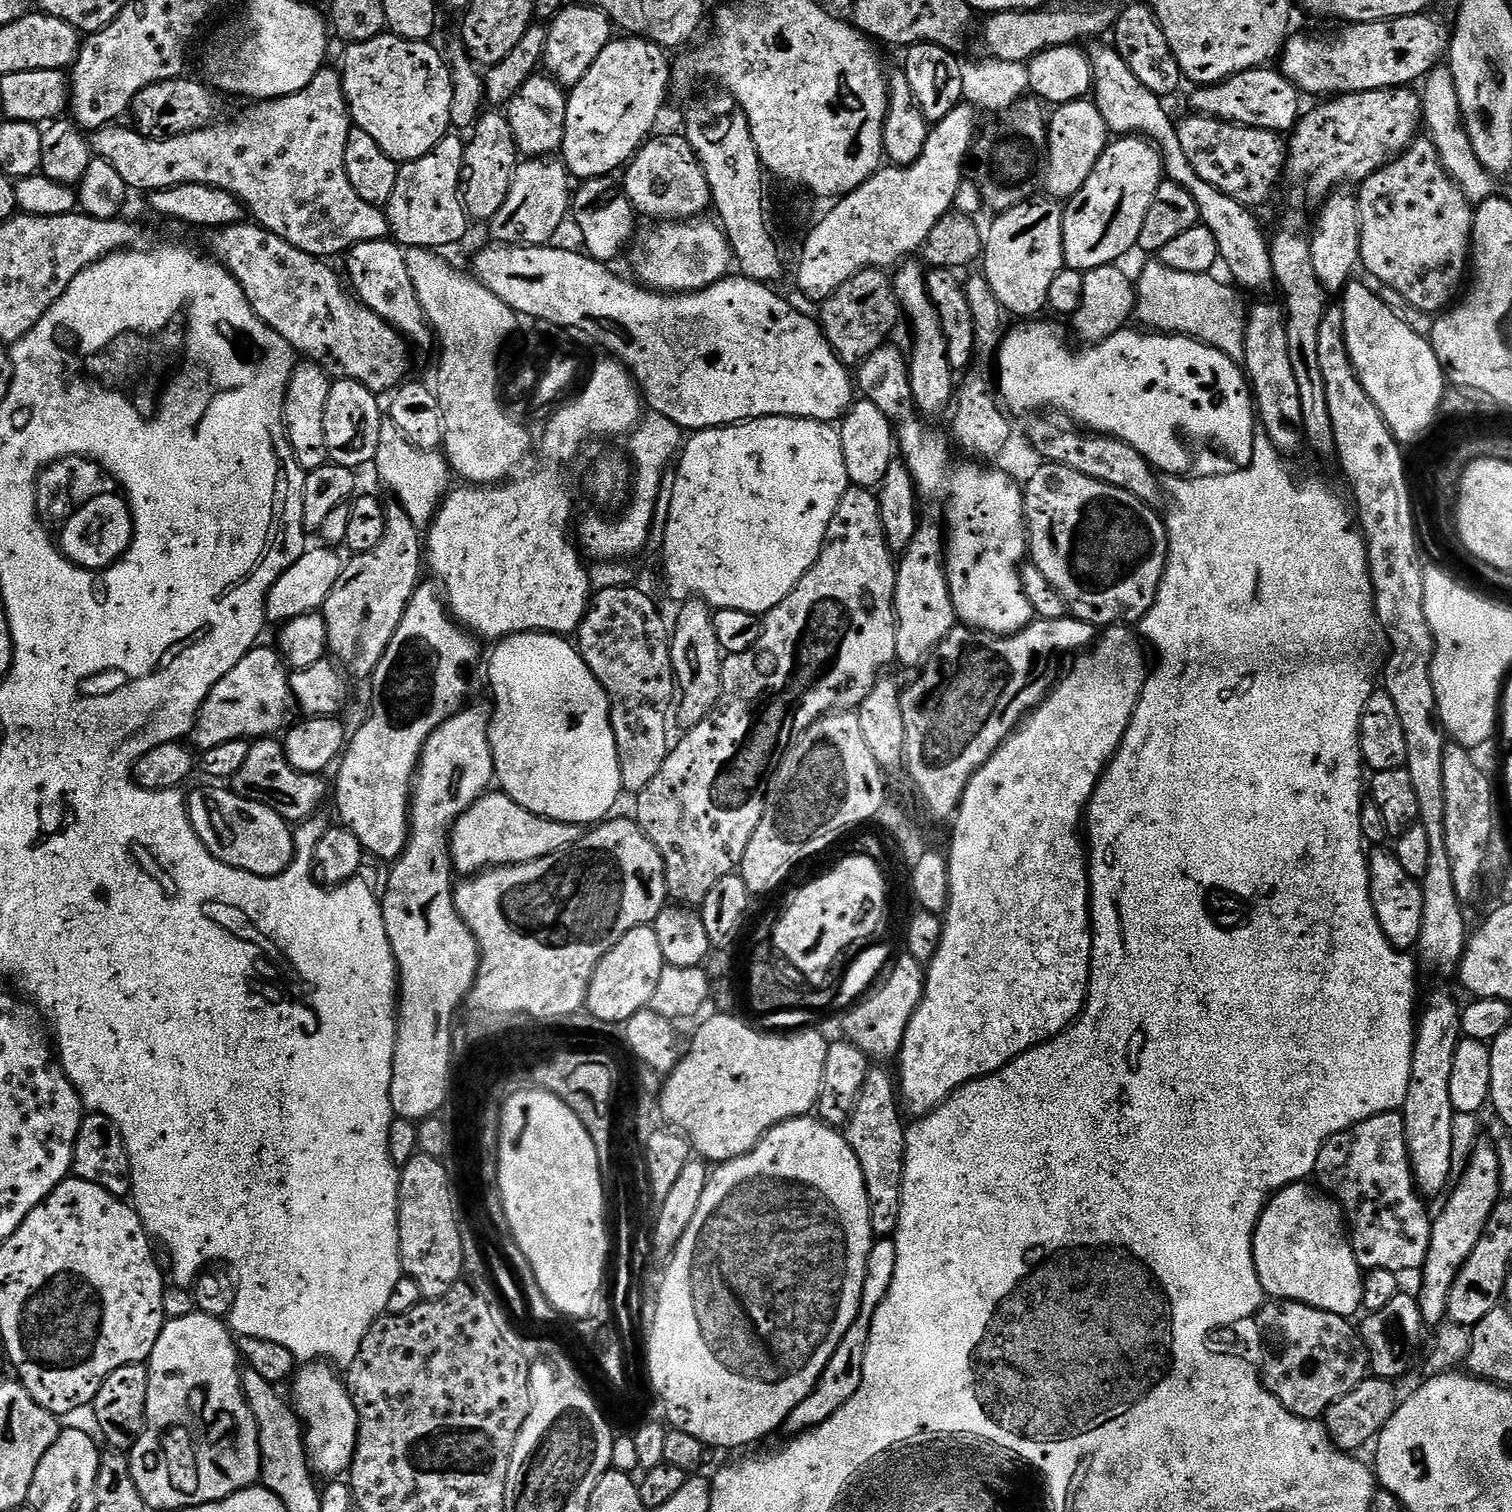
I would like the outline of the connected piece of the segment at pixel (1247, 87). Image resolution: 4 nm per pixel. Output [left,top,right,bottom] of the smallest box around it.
[1192,66,1302,134]

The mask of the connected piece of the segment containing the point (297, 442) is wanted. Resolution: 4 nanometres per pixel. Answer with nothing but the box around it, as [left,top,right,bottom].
[284,362,332,473]

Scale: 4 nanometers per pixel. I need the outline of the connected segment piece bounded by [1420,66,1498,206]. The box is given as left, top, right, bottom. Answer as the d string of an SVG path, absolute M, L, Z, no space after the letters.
M1437 66L1424 77L1420 103L1423 123L1432 131L1430 133L1432 145L1438 150L1448 175L1468 197L1469 204L1473 206L1481 204L1483 200L1494 195L1497 191L1497 177L1488 172L1486 166L1482 166L1482 162L1478 162L1478 154L1474 154L1474 146L1470 146L1470 138L1464 129L1464 119L1458 106L1458 90L1454 86L1451 67Z

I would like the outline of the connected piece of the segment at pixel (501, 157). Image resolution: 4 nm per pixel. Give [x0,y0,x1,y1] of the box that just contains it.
[460,110,518,222]

